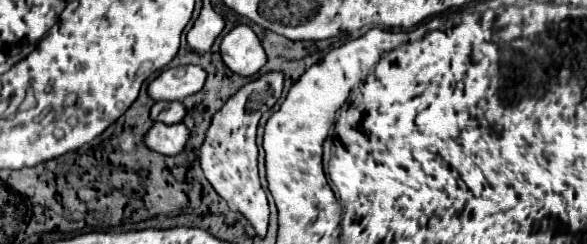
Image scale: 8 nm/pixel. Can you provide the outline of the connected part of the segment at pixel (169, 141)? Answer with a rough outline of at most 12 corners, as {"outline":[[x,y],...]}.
{"outline":[[154,123],[146,143],[156,153],[178,155],[192,131],[184,123]]}

